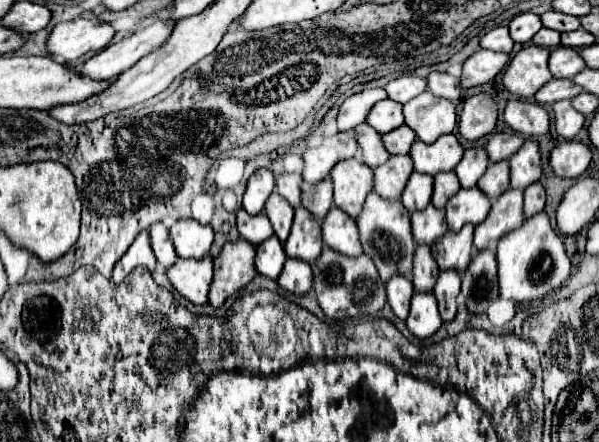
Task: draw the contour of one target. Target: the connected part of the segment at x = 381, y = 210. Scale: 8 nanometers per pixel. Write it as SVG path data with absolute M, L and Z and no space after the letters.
M372 191L366 197L362 213L356 217L356 225L360 231L364 255L368 255L374 261L382 281L388 281L392 275L398 275L398 273L410 275L416 245L414 245L412 231L410 231L410 213L406 213L400 201L386 201Z

